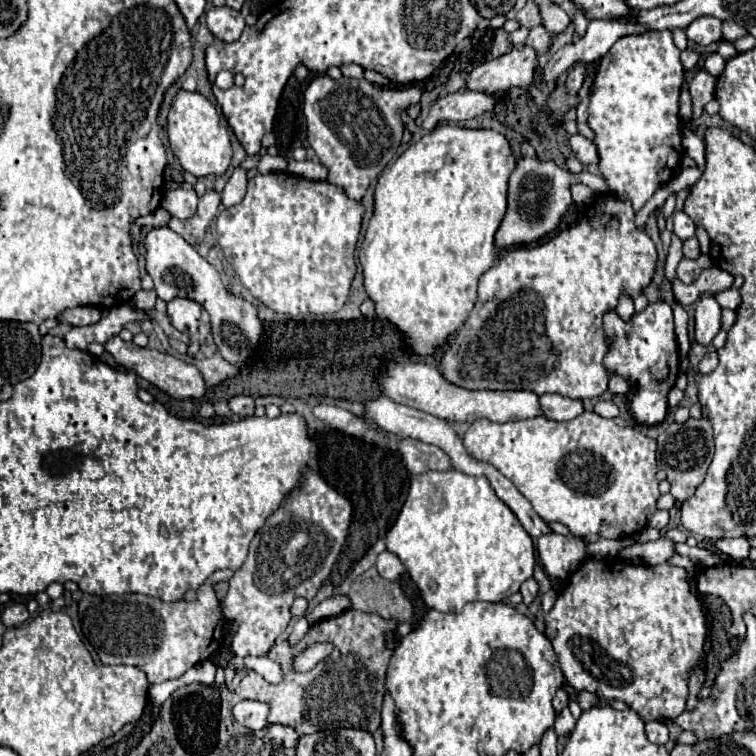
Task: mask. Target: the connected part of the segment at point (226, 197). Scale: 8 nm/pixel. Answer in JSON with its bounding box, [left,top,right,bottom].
[221,168,247,208]

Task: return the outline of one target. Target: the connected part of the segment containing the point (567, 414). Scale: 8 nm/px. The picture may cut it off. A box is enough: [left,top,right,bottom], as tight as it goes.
[541,394,585,422]

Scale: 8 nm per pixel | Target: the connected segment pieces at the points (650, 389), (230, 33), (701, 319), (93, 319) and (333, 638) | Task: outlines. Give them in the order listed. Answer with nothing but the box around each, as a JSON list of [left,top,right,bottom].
[[605,302,679,426],[207,6,245,42],[695,296,721,346],[59,306,103,326],[237,608,401,734]]

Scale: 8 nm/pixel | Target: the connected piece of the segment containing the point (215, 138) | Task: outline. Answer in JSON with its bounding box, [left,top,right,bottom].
[167,90,231,178]

